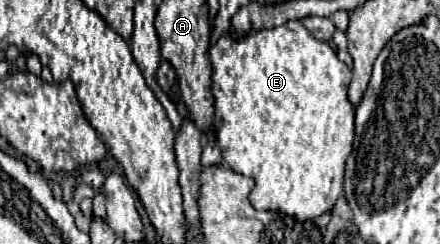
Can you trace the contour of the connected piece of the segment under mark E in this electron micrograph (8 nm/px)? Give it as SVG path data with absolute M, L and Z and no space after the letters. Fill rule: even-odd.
M287 21L281 27L273 29L261 29L261 31L249 31L241 37L233 35L231 31L223 35L211 49L209 49L211 65L213 65L213 95L215 95L215 129L217 129L217 145L221 149L223 161L235 171L245 177L255 179L255 189L251 191L249 199L255 209L271 209L271 211L281 211L291 217L297 217L301 221L321 217L325 211L333 209L335 201L339 195L343 195L343 173L345 173L345 159L351 153L353 147L353 117L355 109L347 101L347 87L349 87L349 67L337 59L335 51L329 47L329 43L315 39L303 25L301 21Z

